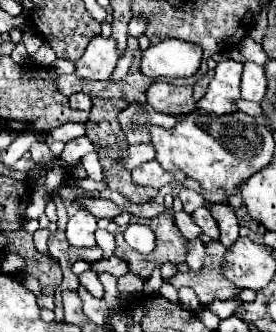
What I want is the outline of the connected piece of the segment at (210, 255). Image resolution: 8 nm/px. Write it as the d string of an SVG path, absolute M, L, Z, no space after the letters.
M213 241L207 245L207 257L205 257L203 269L177 273L171 279L171 285L175 289L181 289L181 287L195 289L203 305L209 305L213 299L233 299L239 295L241 289L223 275L221 271L223 259L225 259L225 247L219 241Z

